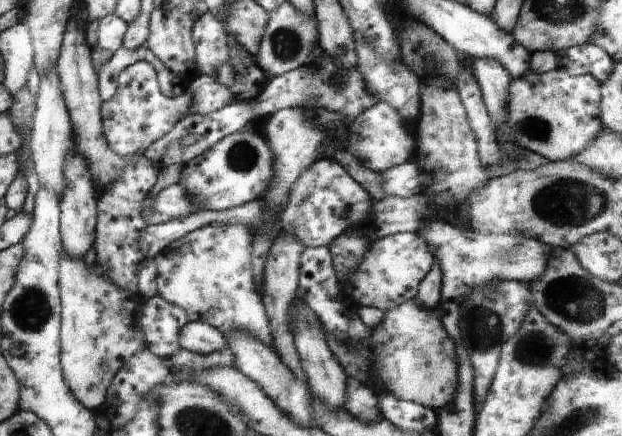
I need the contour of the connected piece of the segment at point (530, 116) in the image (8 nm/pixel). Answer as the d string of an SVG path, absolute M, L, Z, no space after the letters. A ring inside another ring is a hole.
M563 68L557 69L556 72L548 72L540 75L539 73L529 71L528 75L514 80L511 84L510 96L507 101L507 116L502 123L493 123L495 128L495 134L497 135L497 141L501 144L502 141L512 141L516 143L520 148L526 149L530 153L538 153L539 156L546 158L548 161L564 162L569 159L575 159L579 155L582 155L587 148L594 143L595 137L602 131L602 120L601 120L601 104L602 104L602 84L595 80L591 75L579 75L571 76Z

